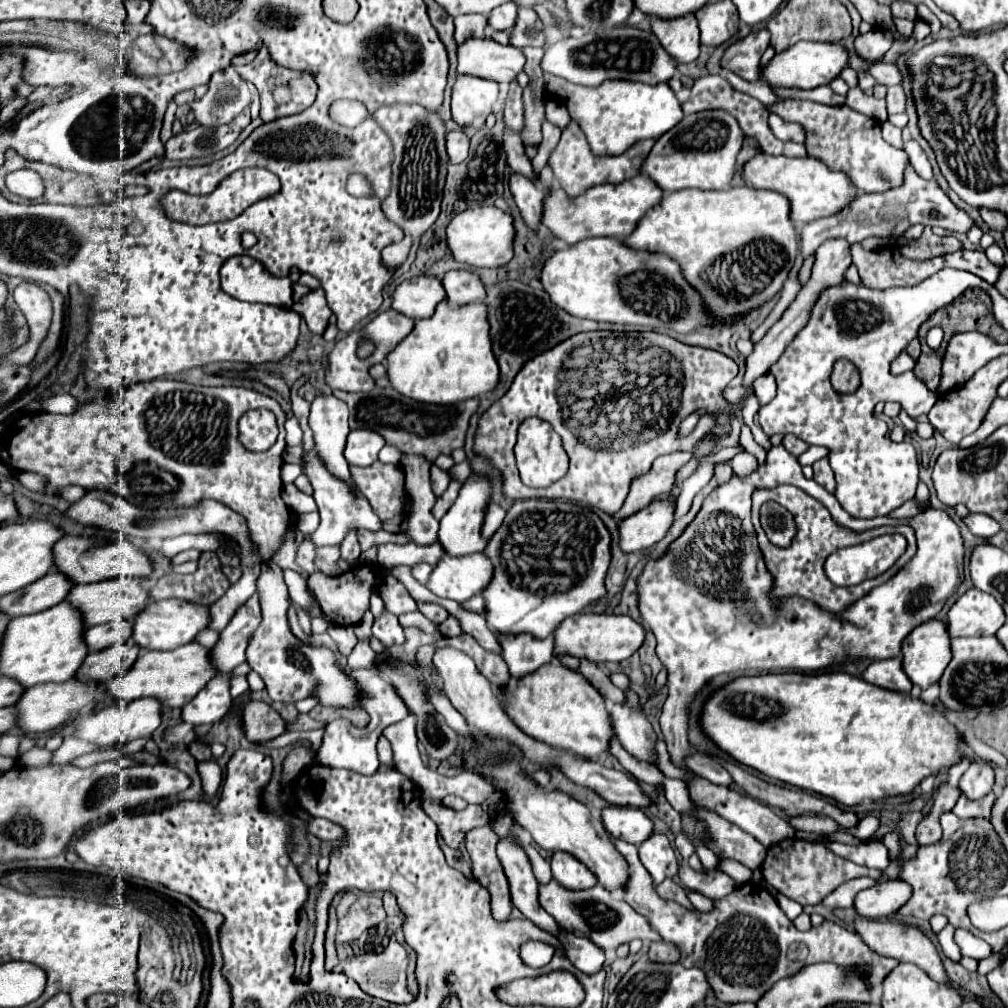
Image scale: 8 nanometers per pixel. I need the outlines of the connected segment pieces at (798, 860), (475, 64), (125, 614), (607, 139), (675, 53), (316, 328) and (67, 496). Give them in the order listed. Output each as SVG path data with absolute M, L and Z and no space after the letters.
M788 838L782 840L780 844L768 848L768 856L762 864L762 876L764 880L774 886L780 894L796 900L798 904L820 904L826 894L830 894L836 886L840 886L846 880L858 878L858 876L868 876L878 880L882 876L880 870L870 870L864 866L856 866L854 862L836 856L830 852L826 846L816 844L816 842L806 842L798 838Z
M466 38L458 44L458 74L470 74L498 84L510 84L524 68L524 54L490 38Z
M122 576L116 580L104 580L96 584L76 584L66 596L66 602L80 612L84 626L96 626L96 624L110 622L114 618L130 620L134 614L138 614L138 610L142 610L142 606L146 606L148 592L140 588L140 580Z
M616 78L606 80L602 86L586 88L586 86L572 86L562 80L558 82L564 86L564 100L572 120L578 122L578 126L586 134L590 148L598 156L622 154L638 140L660 138L666 130L674 128L684 116L680 102L668 84L650 86L642 82Z
M684 14L680 18L664 20L652 18L652 32L662 42L664 50L678 62L692 62L700 54L698 22L694 14Z
M312 290L310 294L306 294L296 306L296 312L304 316L310 332L314 334L322 334L328 326L328 318L332 316L332 310L326 304L324 298L324 290Z
M66 486L66 488L60 492L60 496L62 496L64 500L68 500L68 502L76 502L76 500L82 498L84 494L86 494L86 490L80 488L80 486Z

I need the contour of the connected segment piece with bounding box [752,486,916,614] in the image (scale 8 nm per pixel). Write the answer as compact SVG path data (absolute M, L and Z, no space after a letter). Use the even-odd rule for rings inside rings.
M778 486L778 488L772 488L772 490L756 490L752 494L752 524L754 524L754 530L756 530L756 536L758 536L758 546L762 550L762 556L764 556L764 562L766 562L766 568L768 572L772 574L774 578L774 584L770 588L770 598L780 604L782 598L790 598L790 596L800 596L800 598L806 598L810 602L814 602L816 606L820 606L824 612L832 612L832 614L842 614L848 606L852 606L858 598L866 596L872 588L884 584L888 578L892 578L914 554L916 554L916 538L914 538L914 530L910 526L880 526L880 528L872 528L872 530L864 530L864 532L854 532L854 530L848 530L846 526L840 526L838 522L834 522L834 518L830 516L830 512L826 510L826 506L822 506L818 500L810 498L806 492L802 492L800 488L796 486ZM768 500L774 500L778 504L782 504L788 512L792 512L794 518L802 518L798 524L798 536L792 540L790 548L776 548L764 534L764 530L760 528L760 522L758 522L758 512L760 512L760 506ZM892 532L898 532L902 534L906 540L908 540L908 548L906 552L896 560L894 566L890 566L884 574L872 578L872 580L866 580L862 582L860 586L850 586L850 588L840 588L840 586L834 586L826 576L824 576L824 560L828 558L828 554L844 548L844 546L856 546L860 542L866 542L866 540L872 540L876 536L882 536L882 534L892 534Z

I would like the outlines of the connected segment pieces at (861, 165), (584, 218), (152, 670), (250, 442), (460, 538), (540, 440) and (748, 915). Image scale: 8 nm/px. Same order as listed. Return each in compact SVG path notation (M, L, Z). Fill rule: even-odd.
M784 100L770 106L770 112L776 112L788 122L800 122L806 128L808 152L822 160L830 170L844 172L858 192L886 192L904 184L908 156L904 150L890 146L882 138L878 120L868 118L848 106L826 106L810 100Z
M638 174L620 184L598 184L590 190L584 190L580 196L568 196L560 186L550 188L544 196L544 212L540 224L546 226L554 238L576 244L594 236L612 236L616 240L624 240L638 220L646 214L648 208L658 204L662 198L662 190L650 182L650 178Z
M190 642L186 646L166 652L142 652L128 672L120 674L108 684L108 692L120 702L156 698L164 708L182 708L186 702L194 698L194 694L198 694L204 688L204 684L210 678L214 678L214 666L210 662L208 650L198 646L196 642Z
M266 409L246 412L239 420L238 430L242 444L254 452L268 450L278 436L276 417Z
M472 472L470 478L462 484L456 502L444 514L444 518L440 520L438 542L440 542L440 546L444 548L444 552L448 556L468 556L468 554L482 552L482 546L486 546L486 540L480 536L480 528L482 528L488 496L490 496L490 480L482 474Z
M526 418L526 422L522 422L514 450L516 450L520 478L529 487L548 487L564 477L568 470L568 456L562 448L560 436L554 432L554 428L548 422L540 420L540 418Z
M614 840L614 844L630 864L630 882L626 886L624 900L634 906L638 914L650 920L650 926L662 934L664 942L672 942L680 950L682 966L696 966L706 974L708 984L722 1002L756 1002L766 990L770 990L770 986L774 986L774 982L794 976L802 970L802 966L814 962L834 962L848 968L866 966L866 982L870 990L882 984L886 974L898 966L898 960L874 954L858 938L858 932L850 932L836 922L824 920L818 928L810 928L806 932L796 930L796 926L780 910L774 896L758 884L744 884L734 890L734 894L716 900L712 912L686 910L676 902L666 902L650 884L650 874L640 864L636 846L618 840Z

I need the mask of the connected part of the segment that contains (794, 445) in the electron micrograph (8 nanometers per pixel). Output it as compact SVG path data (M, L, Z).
M792 434L784 436L784 440L782 440L782 446L784 446L784 448L790 452L790 454L794 454L794 456L798 456L800 452L804 452L804 450L806 450L806 444L804 444L800 438L792 436Z

